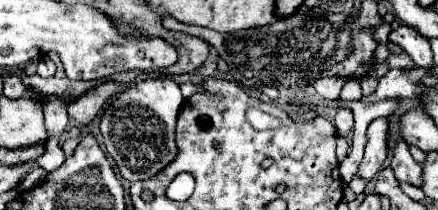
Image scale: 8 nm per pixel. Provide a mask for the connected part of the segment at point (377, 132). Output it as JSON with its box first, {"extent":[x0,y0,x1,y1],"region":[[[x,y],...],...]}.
{"extent":[358,117,388,181],"region":[[[380,117],[372,121],[372,125],[368,127],[366,153],[364,153],[364,161],[360,163],[358,175],[368,181],[376,177],[386,155],[388,155],[388,117]]]}

